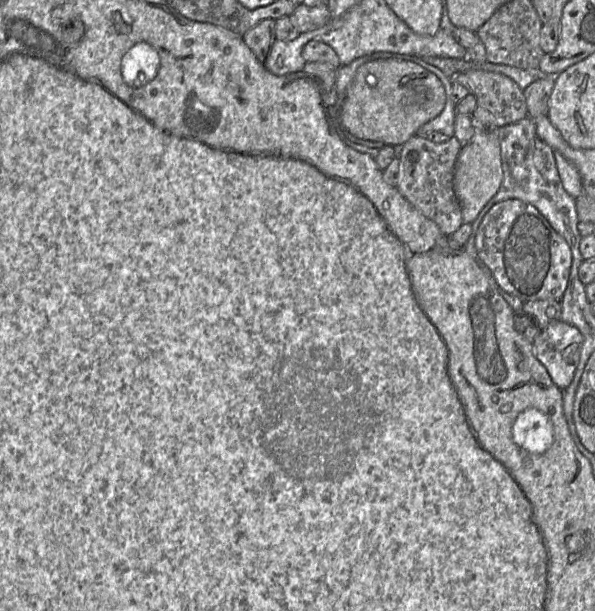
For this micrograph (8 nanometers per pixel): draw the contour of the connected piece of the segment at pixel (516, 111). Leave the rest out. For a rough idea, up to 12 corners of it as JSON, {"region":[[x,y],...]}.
{"region":[[420,57],[447,77],[466,74],[477,105],[498,128],[528,117],[509,77],[465,59]]}

